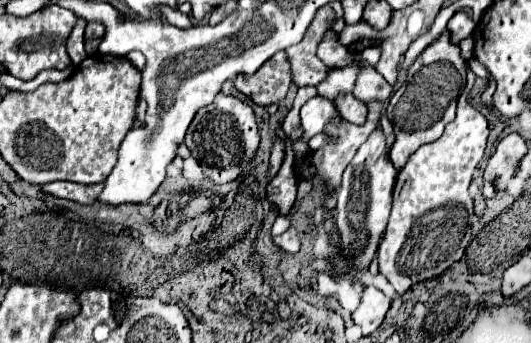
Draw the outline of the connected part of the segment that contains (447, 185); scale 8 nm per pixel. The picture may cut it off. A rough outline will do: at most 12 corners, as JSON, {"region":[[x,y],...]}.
{"region":[[467,103],[397,175],[377,251],[399,295],[471,241],[487,119]]}

